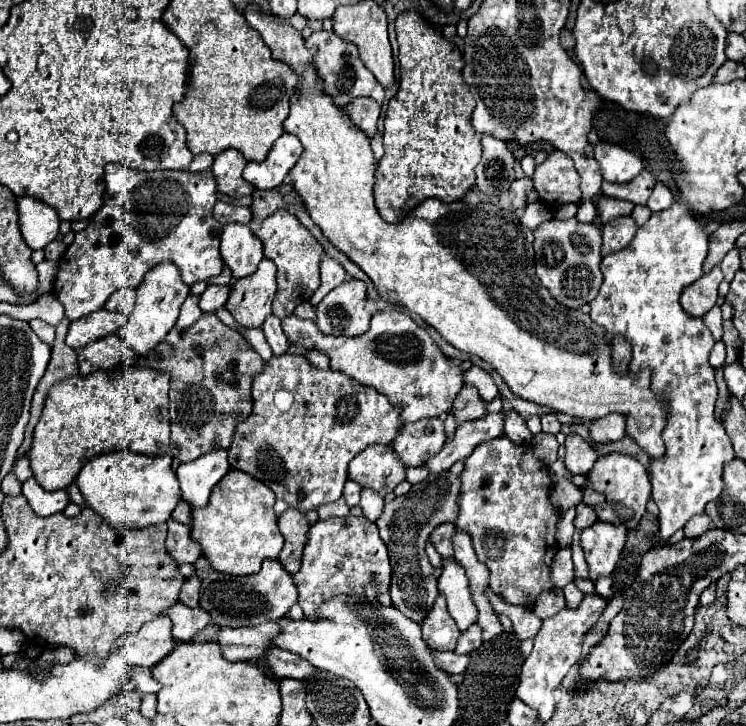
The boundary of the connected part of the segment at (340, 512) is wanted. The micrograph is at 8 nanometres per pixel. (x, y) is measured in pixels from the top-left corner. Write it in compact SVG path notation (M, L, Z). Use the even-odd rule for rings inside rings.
M340 498L336 502L324 504L322 508L318 508L318 516L320 518L330 518L330 516L346 516L350 514L350 506L346 506L346 500Z

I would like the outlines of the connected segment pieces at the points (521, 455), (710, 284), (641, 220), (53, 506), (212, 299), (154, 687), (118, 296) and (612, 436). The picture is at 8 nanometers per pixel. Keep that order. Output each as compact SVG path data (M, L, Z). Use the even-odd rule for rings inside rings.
M498 436L494 440L482 442L466 458L466 468L460 474L460 478L462 478L462 494L456 526L462 526L472 536L478 560L490 570L490 590L496 592L508 604L532 608L542 592L554 588L550 580L550 568L554 554L558 550L556 522L560 520L560 514L548 502L554 484L548 468L544 466L542 460L534 456L530 444L516 444L506 436Z
M716 266L710 274L704 274L702 278L698 278L698 282L690 284L680 298L682 308L690 314L690 316L704 316L718 298L718 284L722 282L722 270L720 266Z
M636 205L632 211L631 216L636 224L640 227L649 220L651 214L652 212L647 206Z
M34 478L26 480L22 484L22 494L28 498L32 510L38 516L50 516L56 512L62 512L68 504L70 504L70 496L68 490L56 490L56 492L48 492L44 490Z
M210 284L204 290L204 294L200 296L200 308L204 312L216 312L220 306L224 306L228 292L230 292L230 286L214 286L214 284Z
M134 670L132 672L132 682L144 694L148 694L148 692L154 692L156 694L162 688L162 684L152 678L152 672L150 670Z
M120 288L106 300L104 308L106 310L114 310L114 312L130 314L130 310L134 308L134 298L136 298L136 290L134 288Z
M608 414L604 418L592 420L588 424L588 430L590 430L592 442L608 444L608 442L616 442L626 436L624 426L626 426L626 420L622 418L622 414Z

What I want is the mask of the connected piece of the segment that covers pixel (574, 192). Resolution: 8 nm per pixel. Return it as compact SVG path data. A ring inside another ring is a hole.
M554 150L540 166L536 166L532 180L542 202L554 210L570 202L578 204L582 200L580 178L574 170L574 162L560 150Z

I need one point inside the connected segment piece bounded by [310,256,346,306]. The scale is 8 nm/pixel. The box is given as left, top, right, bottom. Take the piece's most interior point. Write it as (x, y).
(332, 274)

